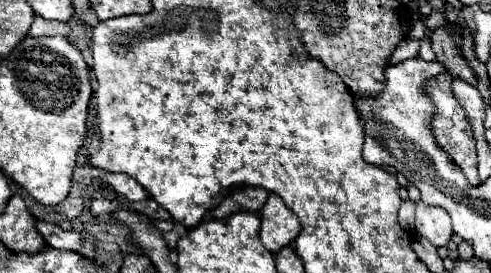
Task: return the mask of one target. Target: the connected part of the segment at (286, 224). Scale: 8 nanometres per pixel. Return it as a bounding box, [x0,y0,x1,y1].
[260,194,302,254]

